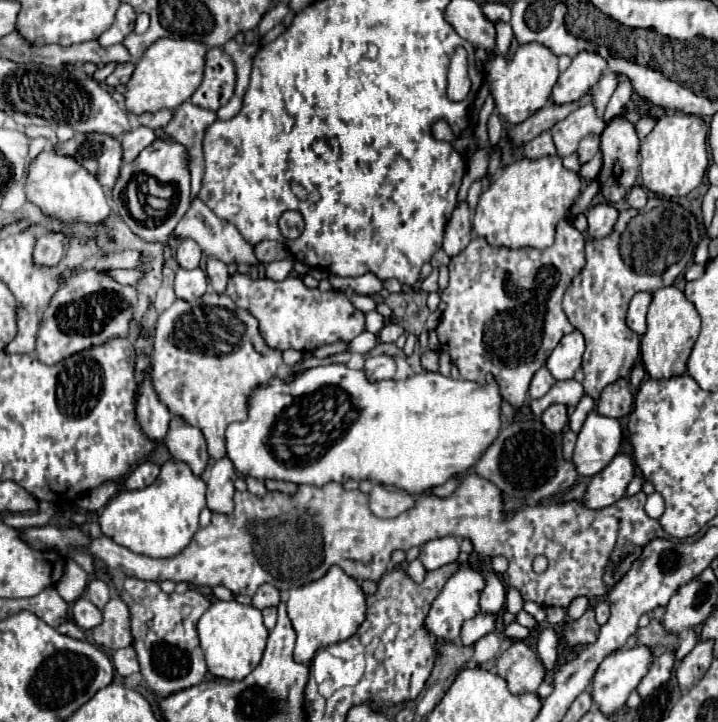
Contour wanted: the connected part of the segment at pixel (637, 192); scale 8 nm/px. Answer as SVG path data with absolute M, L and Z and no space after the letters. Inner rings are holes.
M632 187L632 191L628 193L628 197L626 197L626 201L628 201L628 205L632 207L632 209L642 209L644 205L646 205L646 193L642 191L642 187Z

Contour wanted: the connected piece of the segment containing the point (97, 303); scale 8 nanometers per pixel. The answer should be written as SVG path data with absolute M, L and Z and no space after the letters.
M94 269L72 275L50 299L36 335L36 359L44 365L54 365L90 345L106 343L112 337L126 337L128 325L134 319L134 303L138 293L132 285L120 285L108 275Z

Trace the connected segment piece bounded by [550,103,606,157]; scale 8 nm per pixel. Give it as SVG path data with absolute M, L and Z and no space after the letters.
M588 103L578 107L574 113L570 113L564 121L556 123L550 133L556 145L556 151L560 157L572 155L578 149L580 139L586 133L602 133L606 123L596 115L596 109Z

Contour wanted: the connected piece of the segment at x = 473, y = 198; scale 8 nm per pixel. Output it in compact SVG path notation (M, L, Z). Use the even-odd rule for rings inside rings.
M478 179L468 190L466 202L471 209L475 209L479 200L479 196L483 191L482 181Z

